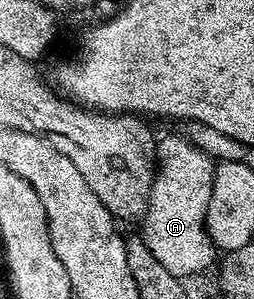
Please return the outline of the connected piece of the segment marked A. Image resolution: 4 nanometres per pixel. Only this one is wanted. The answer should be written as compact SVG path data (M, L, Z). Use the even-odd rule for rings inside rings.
M183 136L178 138L157 138L157 168L149 193L149 208L144 218L140 219L139 237L151 250L151 256L159 260L167 268L167 272L178 276L185 274L201 274L205 266L213 262L215 247L213 242L205 235L205 209L211 200L211 184L213 183L214 159L208 158L202 150L190 144Z

